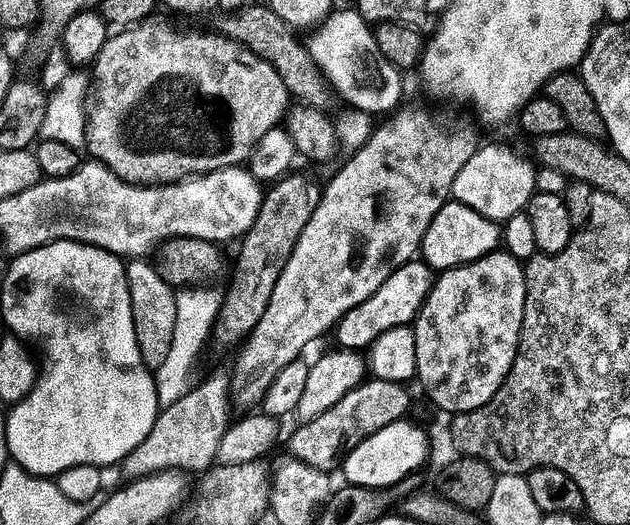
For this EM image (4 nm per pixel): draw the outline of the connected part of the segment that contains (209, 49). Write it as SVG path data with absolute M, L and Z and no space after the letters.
M122 31L111 35L100 50L98 59L92 64L94 80L89 81L86 94L86 143L85 147L95 161L108 166L122 180L130 184L157 186L160 184L177 184L180 180L188 180L191 176L204 176L208 172L216 172L219 168L237 168L245 165L253 154L254 148L269 131L277 129L285 121L288 109L292 104L290 91L284 86L280 74L267 60L262 60L255 52L247 50L244 44L236 44L221 34L201 36L194 32L191 36L181 34L166 36L166 32L138 32L138 36L126 36Z

